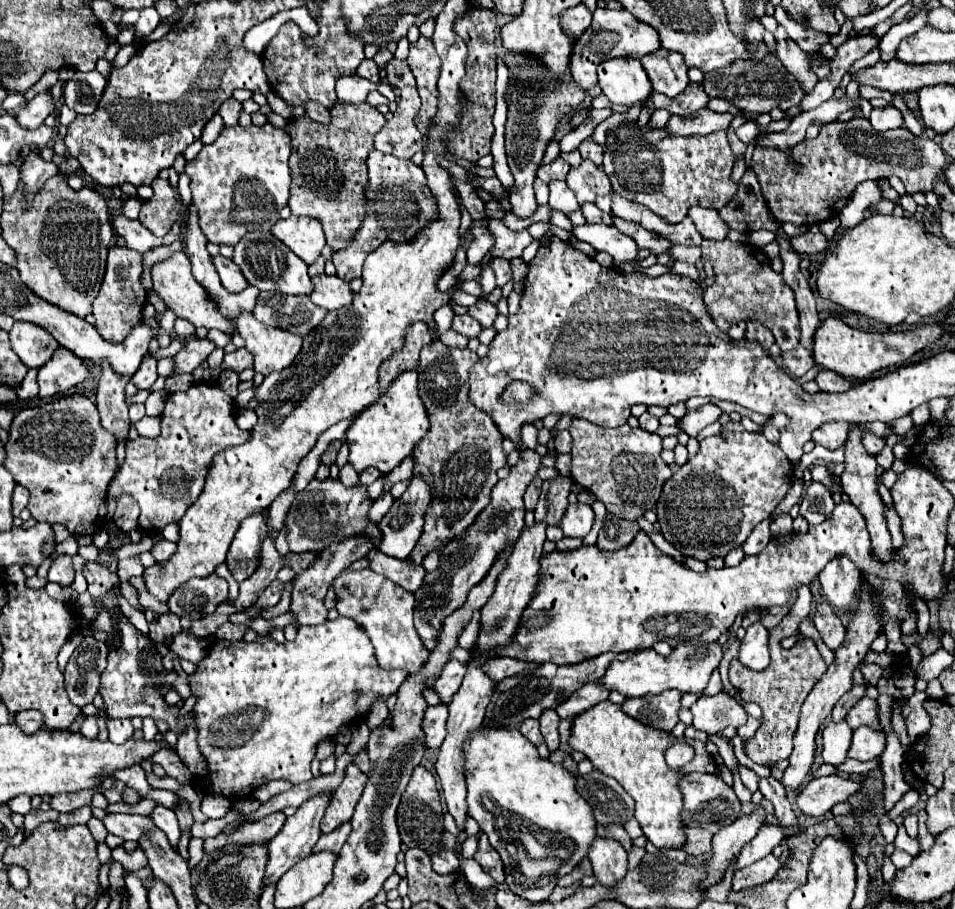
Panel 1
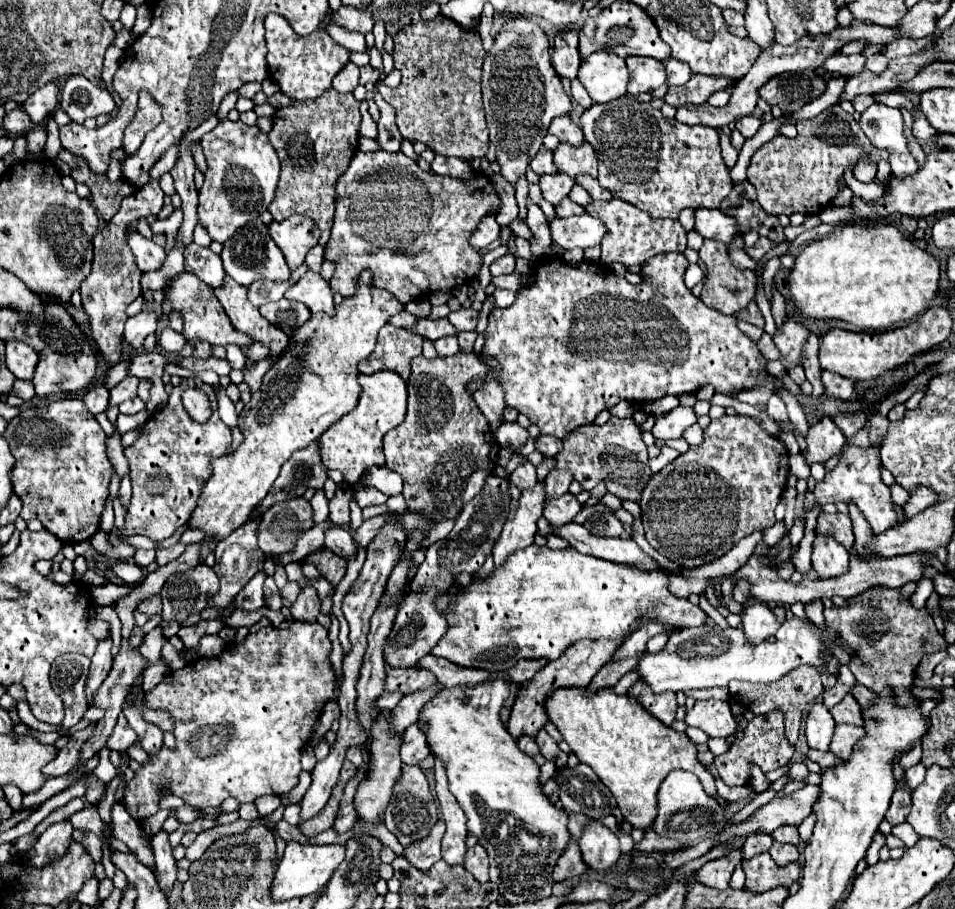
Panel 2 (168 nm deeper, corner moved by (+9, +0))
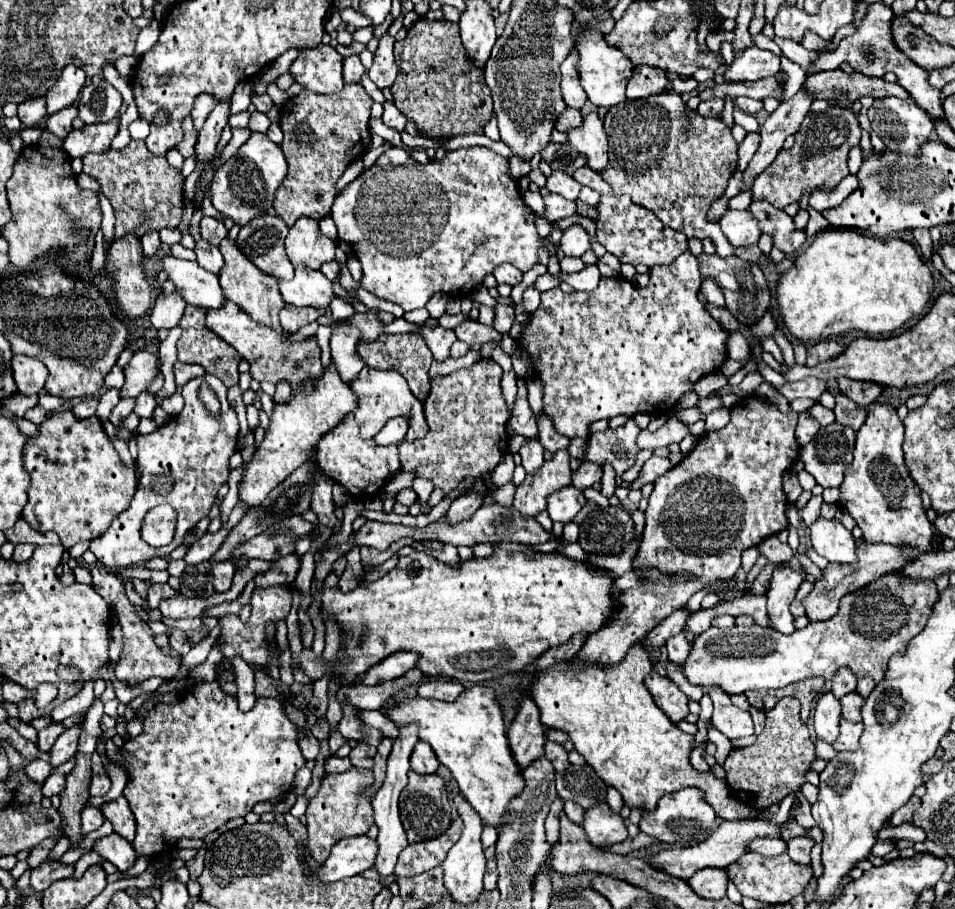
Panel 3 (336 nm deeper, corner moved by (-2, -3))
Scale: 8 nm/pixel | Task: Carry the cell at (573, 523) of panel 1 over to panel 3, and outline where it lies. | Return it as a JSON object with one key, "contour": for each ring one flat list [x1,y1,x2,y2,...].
{"contour":[[565,486,547,498,547,512,553,522,571,522,585,506,585,496,575,486]]}

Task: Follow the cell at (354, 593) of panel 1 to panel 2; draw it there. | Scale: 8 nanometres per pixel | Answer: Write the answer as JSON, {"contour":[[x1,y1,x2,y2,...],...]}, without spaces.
{"contour":[[386,663,386,681,384,689,386,691,402,691,412,693,430,685,436,685,438,679,432,675,432,671,422,669,422,667,390,667]]}

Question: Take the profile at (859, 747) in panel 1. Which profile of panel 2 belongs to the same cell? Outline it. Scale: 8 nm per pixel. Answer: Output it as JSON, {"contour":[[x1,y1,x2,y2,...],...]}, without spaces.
{"contour":[[838,725,836,731,834,731,834,739,830,743,830,751,848,761,850,755,852,755,852,747,864,737,864,727,858,727,858,725]]}

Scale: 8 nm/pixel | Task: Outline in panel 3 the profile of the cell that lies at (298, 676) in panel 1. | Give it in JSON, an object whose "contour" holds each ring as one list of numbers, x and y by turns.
{"contour":[[197,682,197,684,193,684,179,698,179,702,173,704,173,706,157,704,153,710,149,710,149,714,143,722,143,732,137,738,125,740,123,746,119,746,119,754,121,754,121,760,113,760,107,754,105,754,105,758,107,758,109,764,121,766,127,772,129,780,127,780,127,786,123,790,123,796,127,798,131,810,135,814,135,820,137,820,137,836,133,840,133,848,135,848,137,856,145,856,145,858,157,858,157,856,173,850,175,844,181,838,205,838,209,832,221,828,227,820,237,818,237,816,245,816,247,812,251,812,257,802,281,798,285,792,289,792,289,788,293,784,293,778,295,778,295,772,305,766,305,758,303,758,303,754,299,750,299,744,297,744,297,726,287,716,283,716,283,704,277,698,259,698,253,710,241,712,241,710,237,710,237,700,223,694,217,682]]}

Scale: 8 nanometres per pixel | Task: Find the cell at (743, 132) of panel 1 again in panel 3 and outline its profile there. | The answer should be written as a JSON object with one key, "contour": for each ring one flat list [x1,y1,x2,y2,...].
{"contour":[[738,109,733,112,734,123,743,127,747,132,757,132,759,123,756,118]]}

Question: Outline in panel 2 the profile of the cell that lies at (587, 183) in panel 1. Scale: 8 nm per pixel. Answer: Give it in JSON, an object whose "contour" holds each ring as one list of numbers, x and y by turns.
{"contour":[[584,141,580,147,570,147,568,143,560,143,554,151,554,163,560,173,576,179,578,175,598,177,598,159,590,143]]}

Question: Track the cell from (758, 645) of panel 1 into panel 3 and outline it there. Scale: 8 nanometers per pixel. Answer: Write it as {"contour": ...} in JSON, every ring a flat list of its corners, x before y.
{"contour":[[783,566,783,568,775,568,773,570,773,578,771,578,771,588,767,592,767,612,771,618,771,624,775,630,783,632,783,634,793,634,793,616,789,612,791,602,797,596,799,586,805,580,805,568,793,570,791,566]]}

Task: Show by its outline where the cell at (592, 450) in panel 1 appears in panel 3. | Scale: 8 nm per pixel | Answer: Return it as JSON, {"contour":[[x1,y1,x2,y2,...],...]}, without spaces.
{"contour":[[629,418,615,430,595,432,587,440,587,452,583,460,595,462,599,466,609,462,615,468,617,476,623,476,623,472,635,464,635,454,639,452,639,448,635,446,635,438,639,436,639,432,641,428,633,418]]}

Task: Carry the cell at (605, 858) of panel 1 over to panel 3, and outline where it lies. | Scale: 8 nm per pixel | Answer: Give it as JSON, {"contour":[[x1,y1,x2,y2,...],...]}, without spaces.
{"contour":[[597,802,595,806,585,810,583,828,589,840,599,848,607,848,627,838,627,826,623,818,615,814,607,802]]}

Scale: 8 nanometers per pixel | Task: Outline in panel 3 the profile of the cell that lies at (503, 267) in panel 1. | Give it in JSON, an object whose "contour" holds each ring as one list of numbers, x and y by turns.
{"contour":[[501,264,497,270,493,270,493,276,497,278,499,284,509,284,509,286,515,286,521,282,523,278,523,272,517,270,515,266,511,264]]}

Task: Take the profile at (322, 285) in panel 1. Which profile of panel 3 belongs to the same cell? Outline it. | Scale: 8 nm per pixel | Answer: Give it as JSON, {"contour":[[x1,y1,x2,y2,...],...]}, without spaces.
{"contour":[[295,266,295,276,291,280,279,280,279,290,287,304,321,308,327,310,327,314,333,298,331,286,331,280,317,270,309,270,307,266]]}

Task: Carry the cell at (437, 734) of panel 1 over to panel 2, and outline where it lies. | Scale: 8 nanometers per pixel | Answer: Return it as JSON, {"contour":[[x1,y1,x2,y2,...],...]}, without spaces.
{"contour":[[418,723,410,725,404,731,404,743,400,747,400,757,406,765,416,765,430,755,430,747,426,741,426,733,420,729]]}

